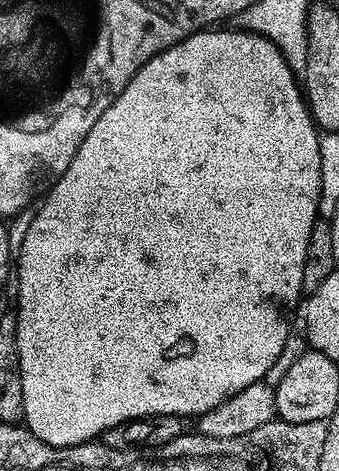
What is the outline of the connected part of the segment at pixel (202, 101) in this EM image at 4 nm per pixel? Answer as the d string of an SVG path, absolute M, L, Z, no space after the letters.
M203 30L187 40L181 40L173 44L168 50L164 50L158 56L152 57L144 67L124 86L120 95L115 96L110 102L110 107L100 114L96 126L88 130L88 138L76 150L68 170L59 180L54 181L45 193L41 201L42 209L34 216L34 221L26 228L22 236L22 249L18 252L18 268L16 264L16 280L18 276L18 357L20 358L20 374L24 382L24 417L25 427L34 435L39 436L45 444L51 444L57 448L71 448L74 444L84 444L101 437L103 433L118 424L127 424L130 420L138 420L141 416L181 416L183 418L197 418L203 412L212 410L220 402L224 402L230 396L235 396L244 386L252 386L257 380L265 380L272 364L280 358L280 352L284 348L285 340L292 333L290 327L290 311L299 307L300 297L303 295L302 279L304 278L304 254L308 254L308 238L312 234L312 226L319 219L318 202L320 200L320 135L316 127L314 117L306 102L300 80L296 77L295 69L282 56L282 50L277 44L259 36L257 32L249 30L237 30L238 32L214 32L218 30Z

